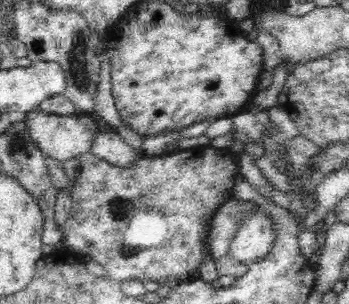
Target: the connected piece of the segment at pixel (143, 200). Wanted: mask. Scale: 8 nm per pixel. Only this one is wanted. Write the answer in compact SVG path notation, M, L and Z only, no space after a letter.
M214 147L213 152L208 148L202 148L185 154L175 151L165 153L161 156L146 156L138 151L135 166L115 166L114 164L95 156L91 152L80 155L78 159L80 162L80 173L71 189L71 201L73 204L71 211L69 212L69 218L67 218L65 226L63 226L64 242L67 244L67 252L73 253L79 257L84 255L93 257L99 264L105 267L107 276L120 284L125 282L125 280L152 280L160 284L167 279L177 280L181 284L200 278L198 268L201 266L203 258L208 255L206 253L206 246L208 245L208 238L210 237L212 218L217 214L218 206L221 206L234 198L231 179L233 179L234 182L236 176L239 175L239 155L233 151L217 150L217 148Z

